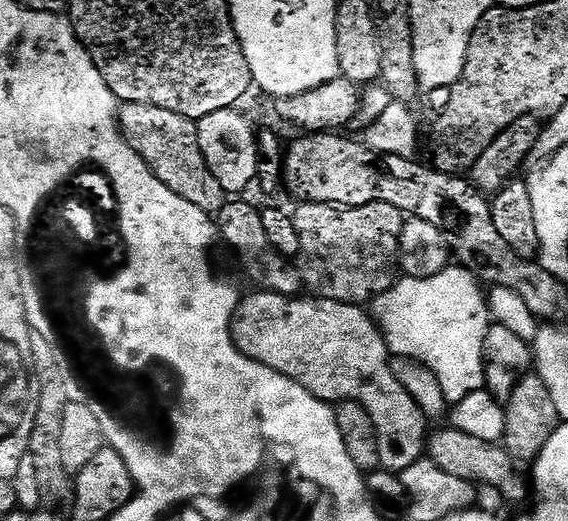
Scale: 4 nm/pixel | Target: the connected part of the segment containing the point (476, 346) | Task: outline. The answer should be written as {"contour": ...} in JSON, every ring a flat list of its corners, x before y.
{"contour":[[449,265,442,273,438,273,429,279,409,279,407,277,401,278,401,283,393,282,387,291,377,295,375,299,371,300,370,311,374,316,382,336,383,342,387,344,387,350,396,355,406,355,417,362,424,364,433,371,434,377,438,379,438,384,441,385,442,393,444,394,449,404,455,404,462,401,467,395,481,390,484,387,484,361,483,361,483,339,487,335,490,326,490,308,486,302,485,292,482,290,481,284,478,282,475,275,471,275,469,271,464,270,459,265]]}

